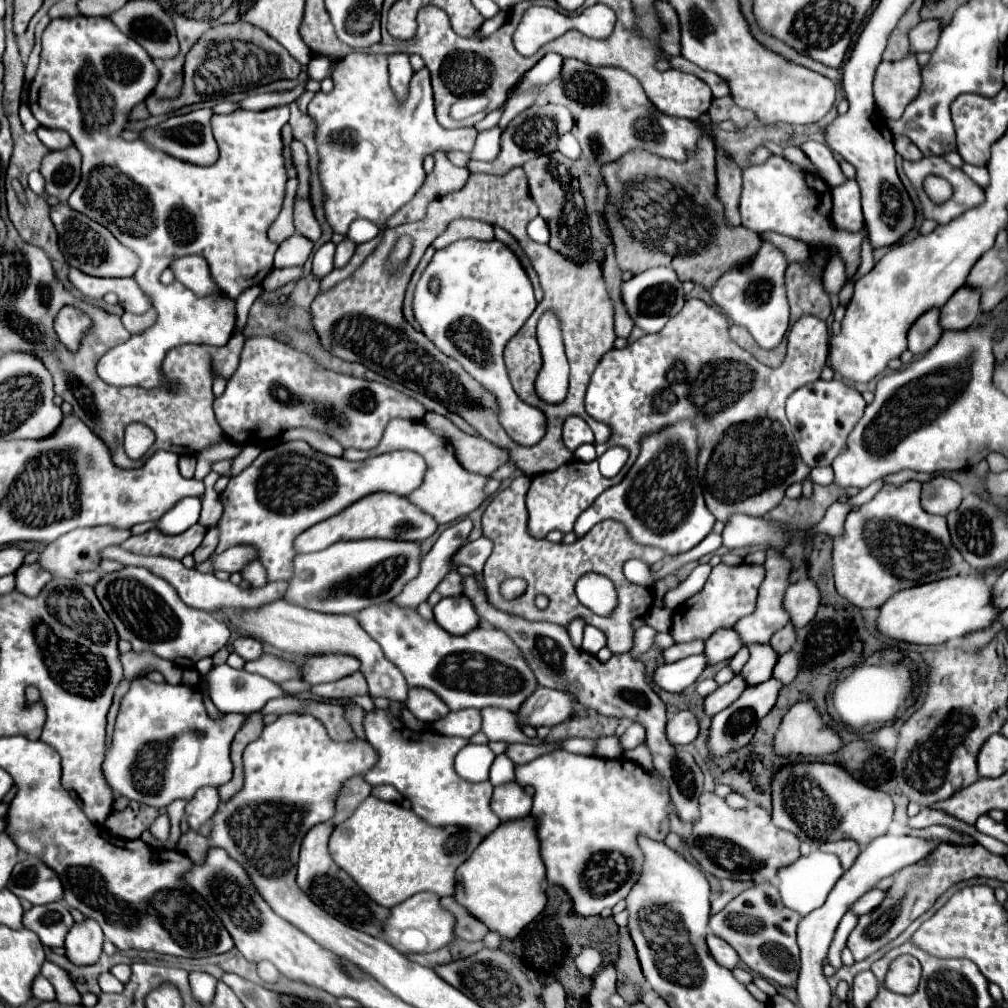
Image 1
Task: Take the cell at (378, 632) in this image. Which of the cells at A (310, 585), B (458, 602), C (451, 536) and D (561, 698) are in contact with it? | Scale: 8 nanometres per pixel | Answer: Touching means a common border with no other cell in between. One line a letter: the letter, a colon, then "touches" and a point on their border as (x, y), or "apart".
A: touches (371, 606)
B: touches (451, 633)
C: touches (402, 606)
D: touches (525, 699)

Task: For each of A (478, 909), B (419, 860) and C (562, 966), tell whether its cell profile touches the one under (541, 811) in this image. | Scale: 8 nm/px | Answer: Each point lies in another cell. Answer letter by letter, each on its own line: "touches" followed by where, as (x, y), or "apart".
A: touches (539, 848)
B: apart
C: touches (571, 902)

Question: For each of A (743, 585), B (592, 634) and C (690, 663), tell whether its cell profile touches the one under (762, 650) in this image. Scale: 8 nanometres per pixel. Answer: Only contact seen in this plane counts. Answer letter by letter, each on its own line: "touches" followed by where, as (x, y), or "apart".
A: apart
B: apart
C: apart

